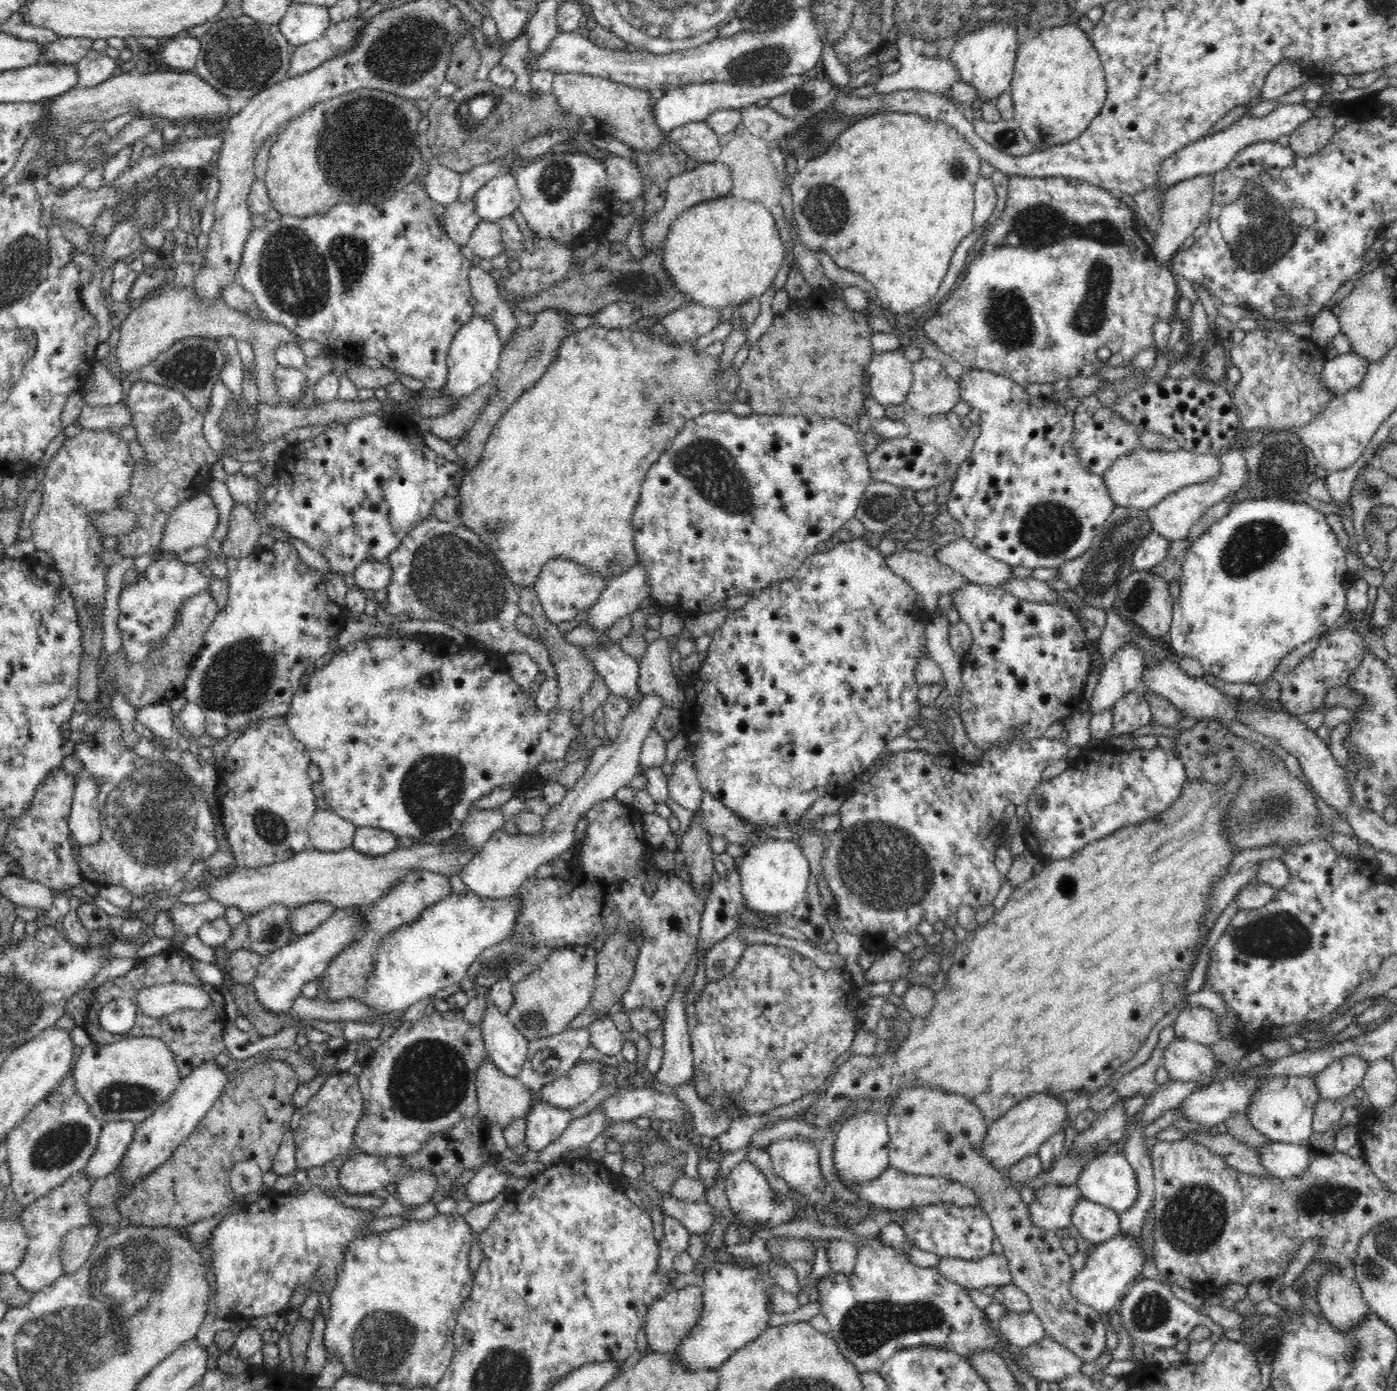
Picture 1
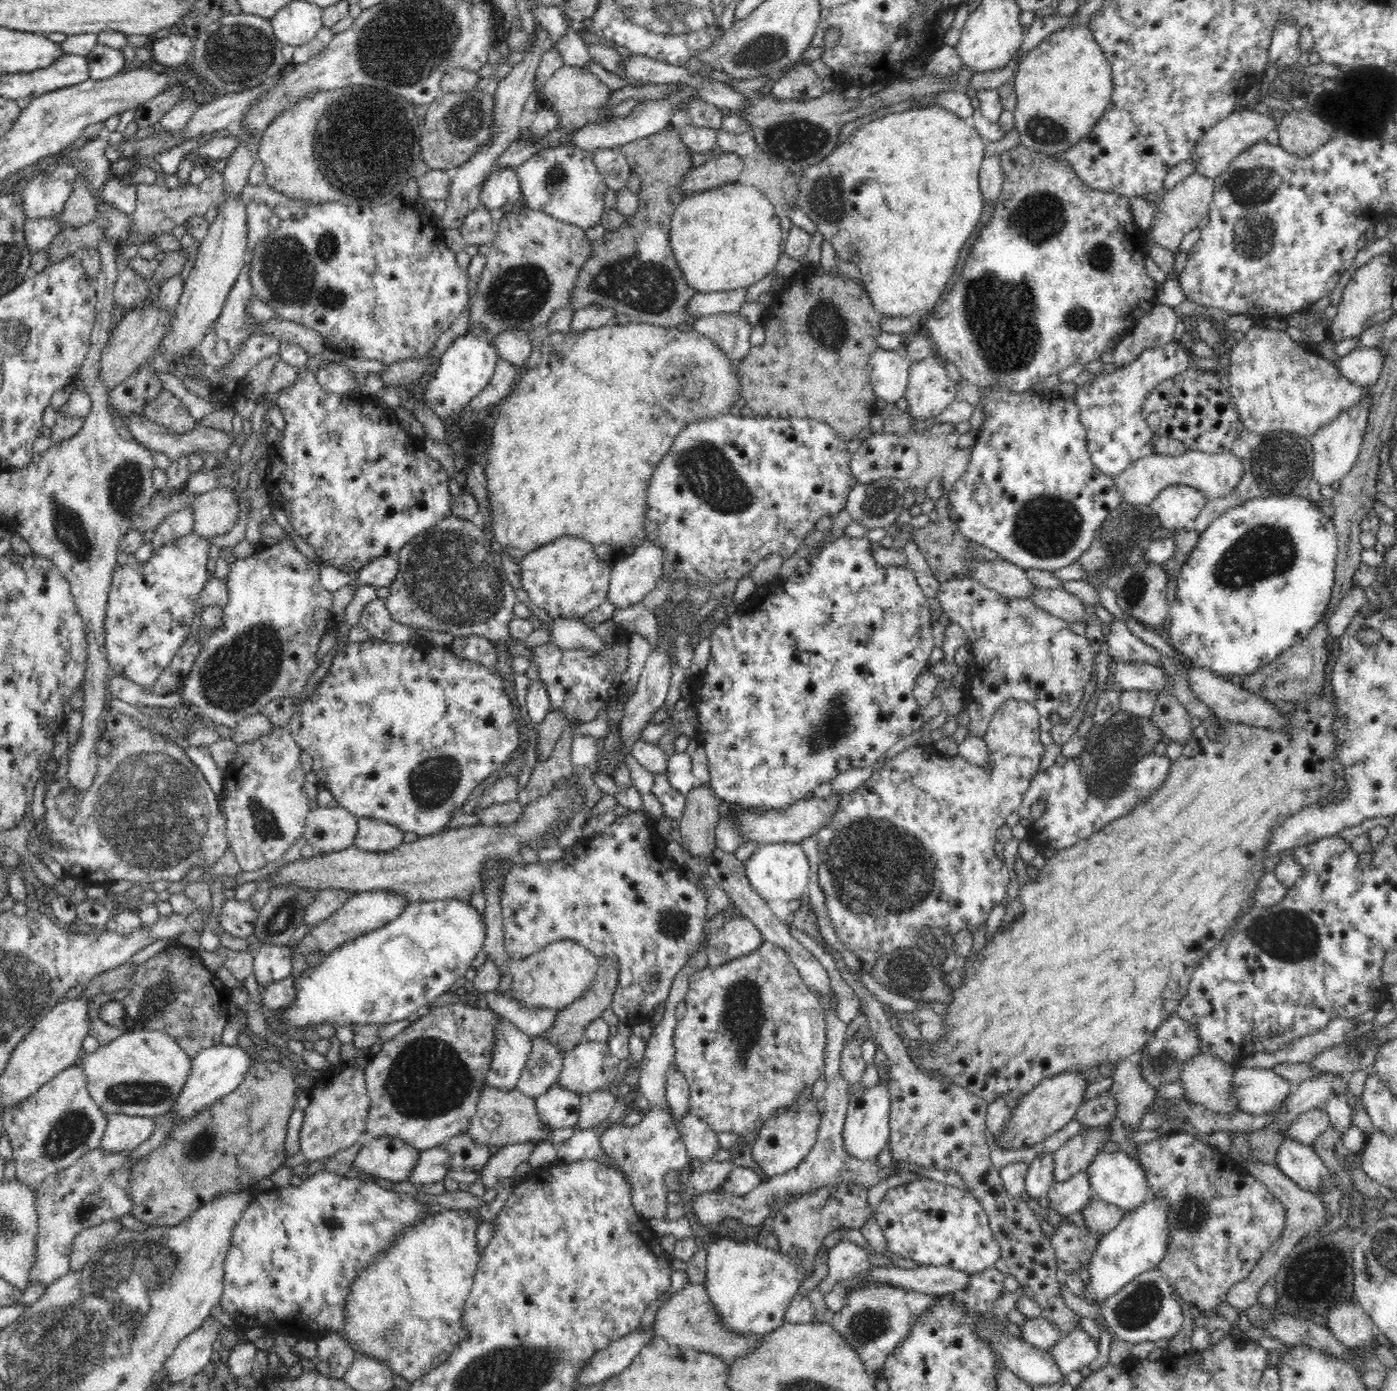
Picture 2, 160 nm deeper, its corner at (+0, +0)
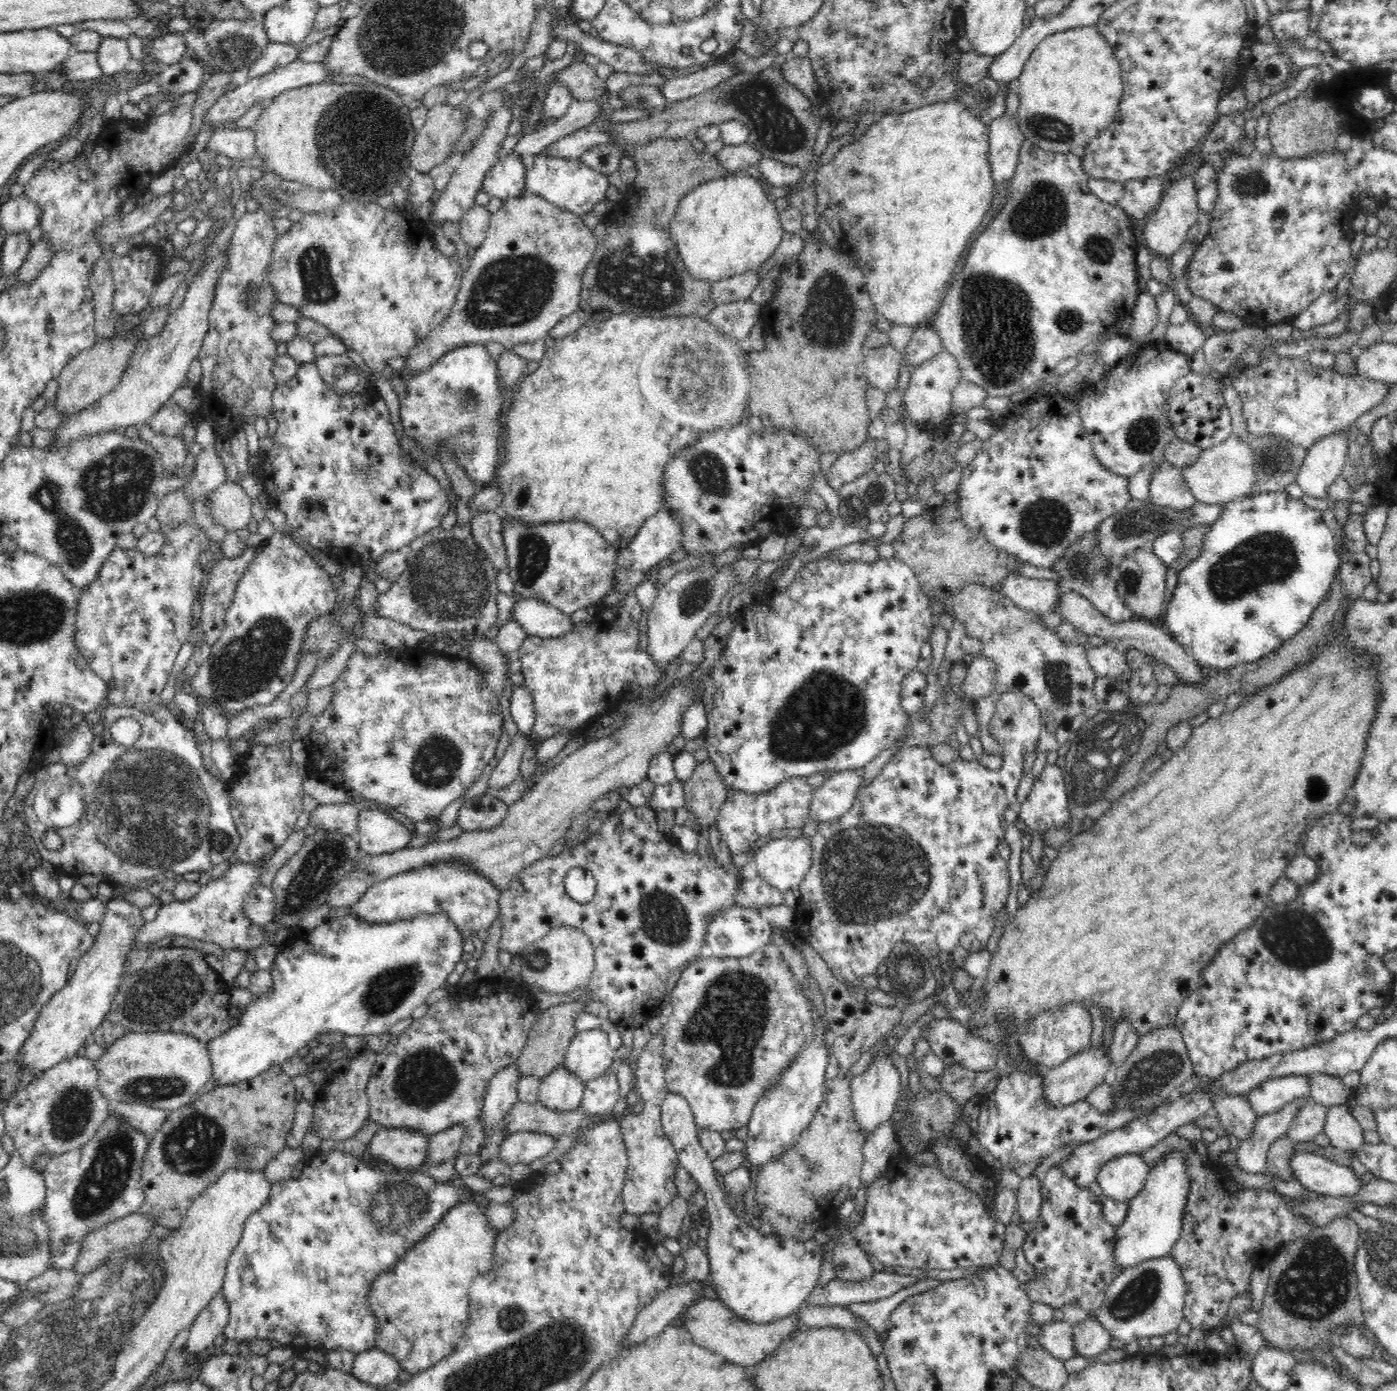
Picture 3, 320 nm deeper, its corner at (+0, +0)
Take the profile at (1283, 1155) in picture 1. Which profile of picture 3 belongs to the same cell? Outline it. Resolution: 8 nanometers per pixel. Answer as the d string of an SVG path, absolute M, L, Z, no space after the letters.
M1296 1152L1290 1167L1296 1179L1312 1193L1344 1197L1356 1194L1363 1187L1354 1169L1311 1152Z

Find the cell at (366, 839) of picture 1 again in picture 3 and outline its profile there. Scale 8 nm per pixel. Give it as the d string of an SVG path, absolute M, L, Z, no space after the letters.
M361 809L358 816L359 851L379 856L408 848L413 832L392 815L377 809Z

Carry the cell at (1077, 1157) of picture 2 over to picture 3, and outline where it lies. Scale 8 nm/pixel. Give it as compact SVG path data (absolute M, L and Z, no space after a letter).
M1057 1165L1047 1171L1043 1184L1048 1188L1048 1198L1043 1200L1035 1227L1025 1237L1021 1246L1025 1259L1036 1269L1036 1280L1023 1285L1032 1303L1046 1304L1052 1308L1062 1309L1068 1304L1078 1304L1087 1312L1098 1313L1104 1303L1104 1296L1113 1280L1119 1275L1116 1261L1114 1261L1114 1240L1116 1227L1104 1219L1102 1200L1098 1200L1089 1188L1080 1188L1074 1181L1064 1174Z

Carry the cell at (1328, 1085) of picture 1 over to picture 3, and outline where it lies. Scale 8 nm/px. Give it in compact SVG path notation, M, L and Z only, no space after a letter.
M1298 1098L1279 1112L1265 1114L1256 1120L1252 1136L1248 1140L1240 1141L1236 1149L1237 1165L1240 1170L1250 1174L1266 1171L1267 1154L1272 1143L1286 1136L1295 1114L1306 1101L1304 1098Z

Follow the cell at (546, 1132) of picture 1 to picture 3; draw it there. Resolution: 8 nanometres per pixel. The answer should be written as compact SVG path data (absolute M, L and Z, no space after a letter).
M562 1064L541 1080L538 1101L557 1112L578 1110L584 1090L585 1084Z

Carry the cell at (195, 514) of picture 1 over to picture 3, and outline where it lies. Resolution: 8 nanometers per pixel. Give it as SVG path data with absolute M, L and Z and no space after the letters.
M236 482L218 486L209 496L210 515L228 532L247 528L252 520L252 500Z

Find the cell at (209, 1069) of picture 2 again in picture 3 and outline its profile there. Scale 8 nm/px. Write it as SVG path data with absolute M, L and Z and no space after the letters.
M347 914L337 918L324 920L322 924L314 928L310 932L299 933L294 929L293 939L291 943L284 946L278 946L276 953L276 960L272 964L272 988L252 999L252 1002L246 1006L245 1011L241 1014L238 1025L232 1026L228 1032L224 1032L219 1037L213 1038L207 1043L208 1051L210 1051L210 1059L212 1059L212 1078L218 1085L229 1085L242 1082L243 1080L250 1080L262 1072L266 1072L268 1068L274 1065L282 1065L288 1058L294 1058L300 1048L304 1048L314 1038L325 1037L330 1032L342 1033L348 1036L368 1036L368 1034L382 1034L388 1033L390 1026L400 1022L406 1021L408 1017L412 1016L412 1011L417 1006L426 1003L426 998L441 984L445 984L448 976L454 972L456 964L461 961L463 936L457 930L456 925L445 914L420 914L414 916L410 920L401 920L393 923L387 922L368 922L360 919L356 914Z

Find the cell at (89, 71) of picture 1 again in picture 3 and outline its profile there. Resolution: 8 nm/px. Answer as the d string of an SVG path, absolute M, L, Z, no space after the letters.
M104 37L96 52L98 63L106 76L124 71L131 58L128 41L124 38Z

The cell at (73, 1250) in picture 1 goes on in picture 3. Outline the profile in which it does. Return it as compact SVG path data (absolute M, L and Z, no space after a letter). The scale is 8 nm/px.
M142 1211L112 1221L84 1238L74 1270L81 1275L94 1272L112 1252L126 1250L151 1237L155 1222Z

